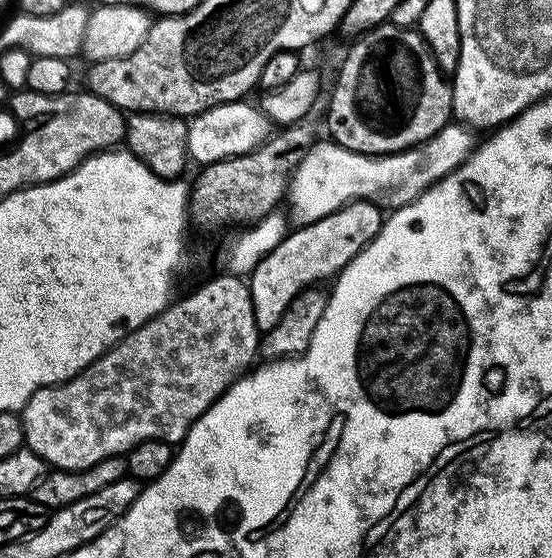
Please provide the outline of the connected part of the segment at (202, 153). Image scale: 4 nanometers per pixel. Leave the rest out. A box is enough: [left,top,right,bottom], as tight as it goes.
[187,100,274,166]

